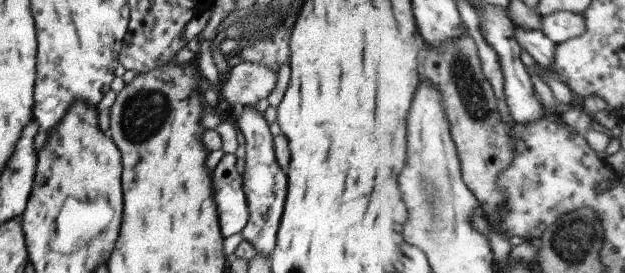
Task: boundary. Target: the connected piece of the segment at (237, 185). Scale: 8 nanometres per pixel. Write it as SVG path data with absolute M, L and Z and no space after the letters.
M225 153L213 171L215 202L219 208L219 222L221 222L223 238L242 232L249 218L243 176L237 172L236 161L234 154Z

